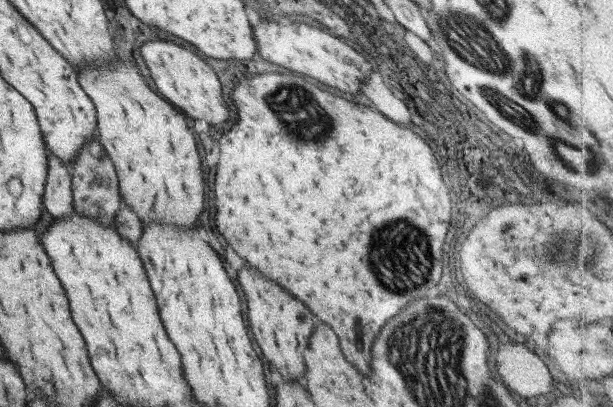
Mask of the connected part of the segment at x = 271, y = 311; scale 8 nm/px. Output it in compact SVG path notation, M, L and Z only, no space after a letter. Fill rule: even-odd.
M243 267L239 273L239 285L245 289L245 299L247 299L247 317L249 317L249 327L261 347L263 355L283 379L287 381L299 381L301 375L305 373L305 359L303 351L309 345L309 337L315 327L315 317L311 311L301 305L301 301L293 299L289 293L285 293L279 285L273 281L267 281L257 275L255 269Z

